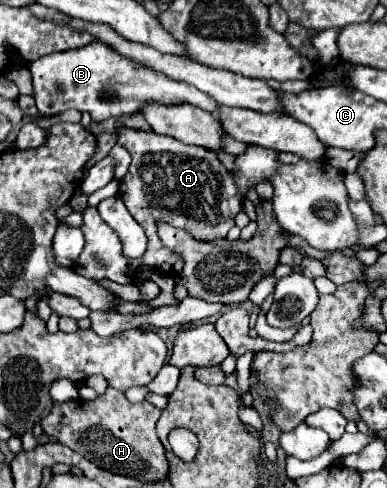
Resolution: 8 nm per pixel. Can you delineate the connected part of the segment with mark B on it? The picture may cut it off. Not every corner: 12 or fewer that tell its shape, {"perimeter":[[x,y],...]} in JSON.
{"perimeter":[[95,41],[29,65],[41,115],[147,103],[217,113],[197,87]]}

